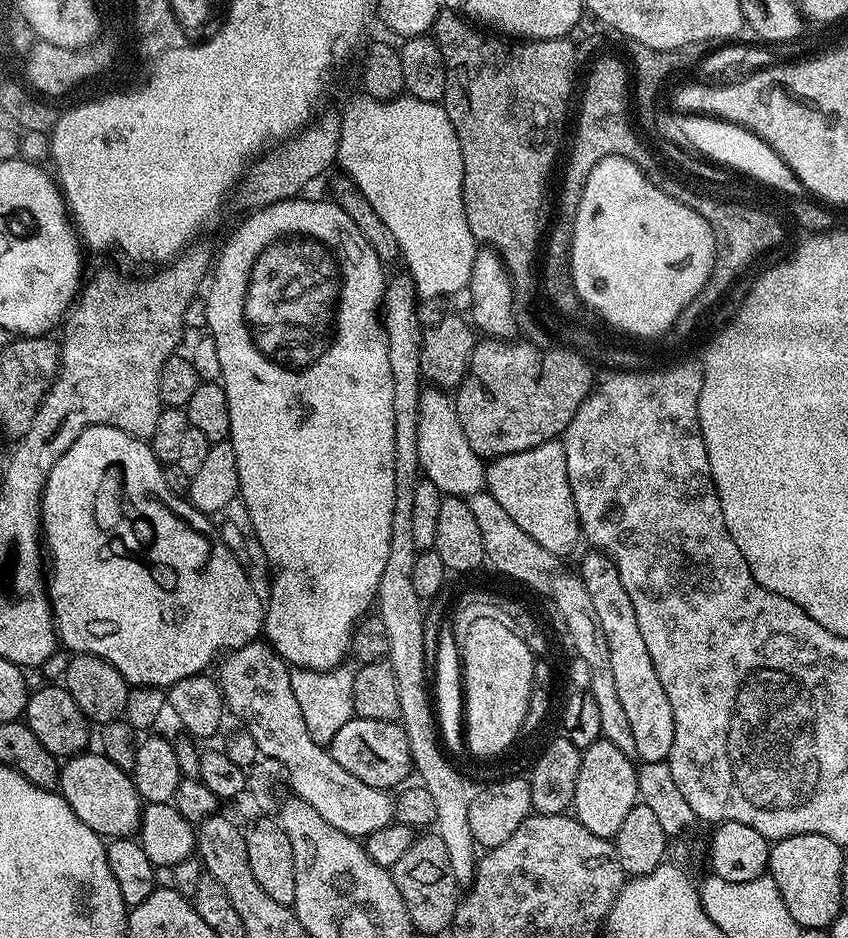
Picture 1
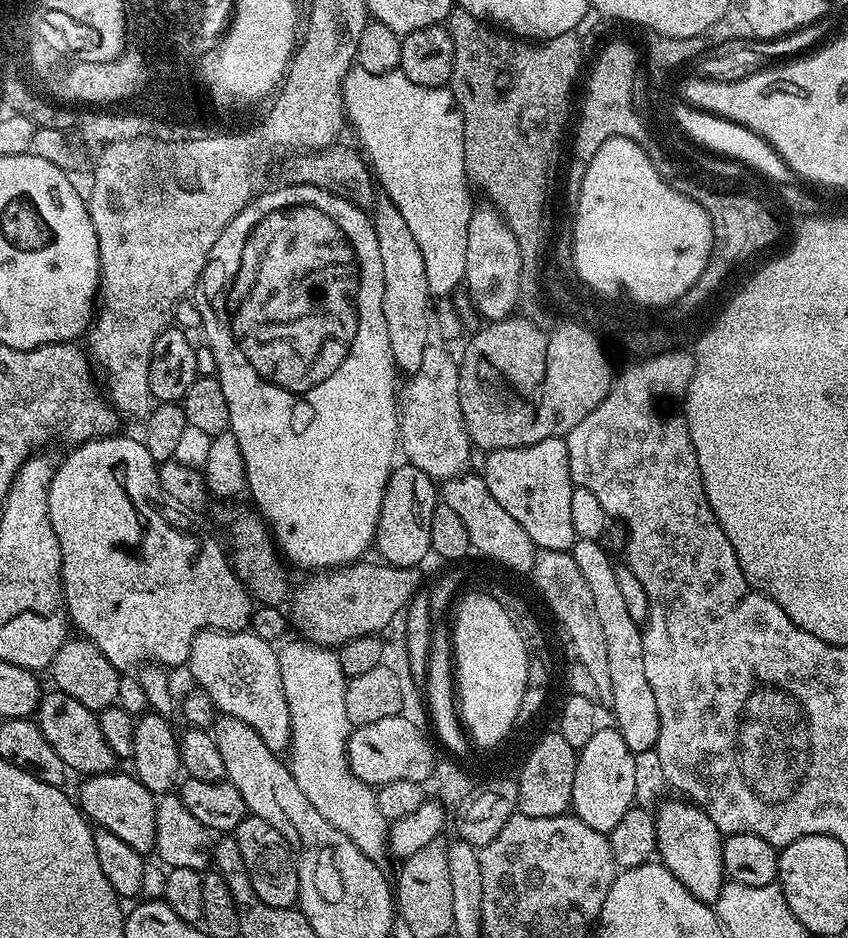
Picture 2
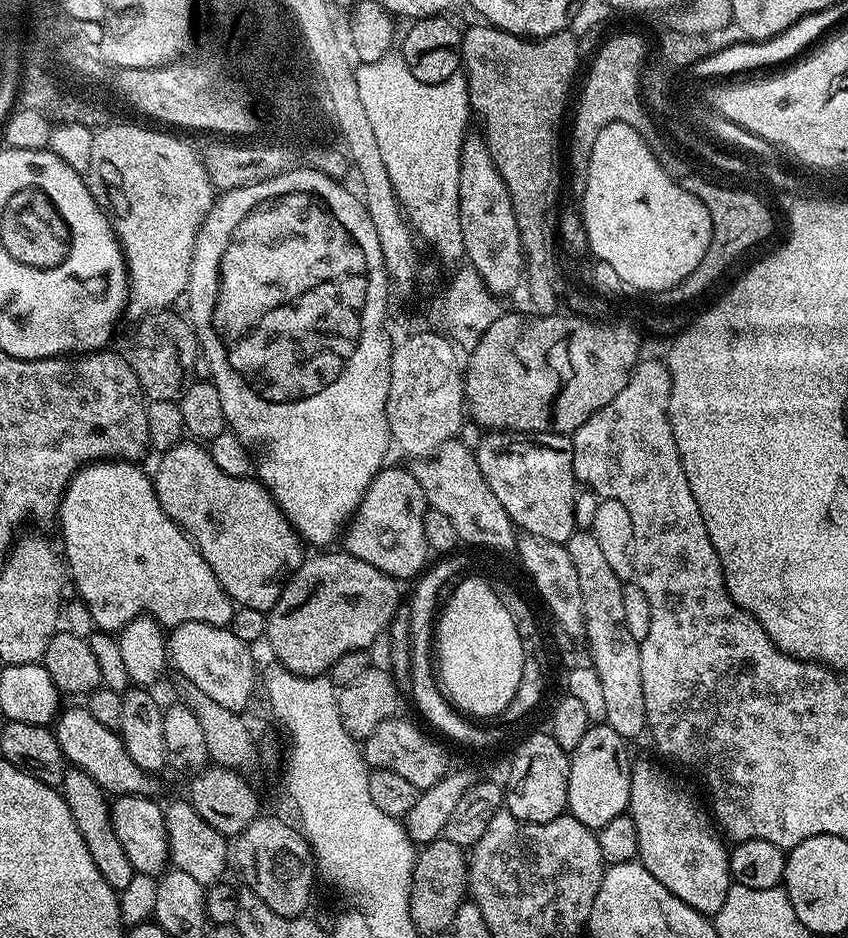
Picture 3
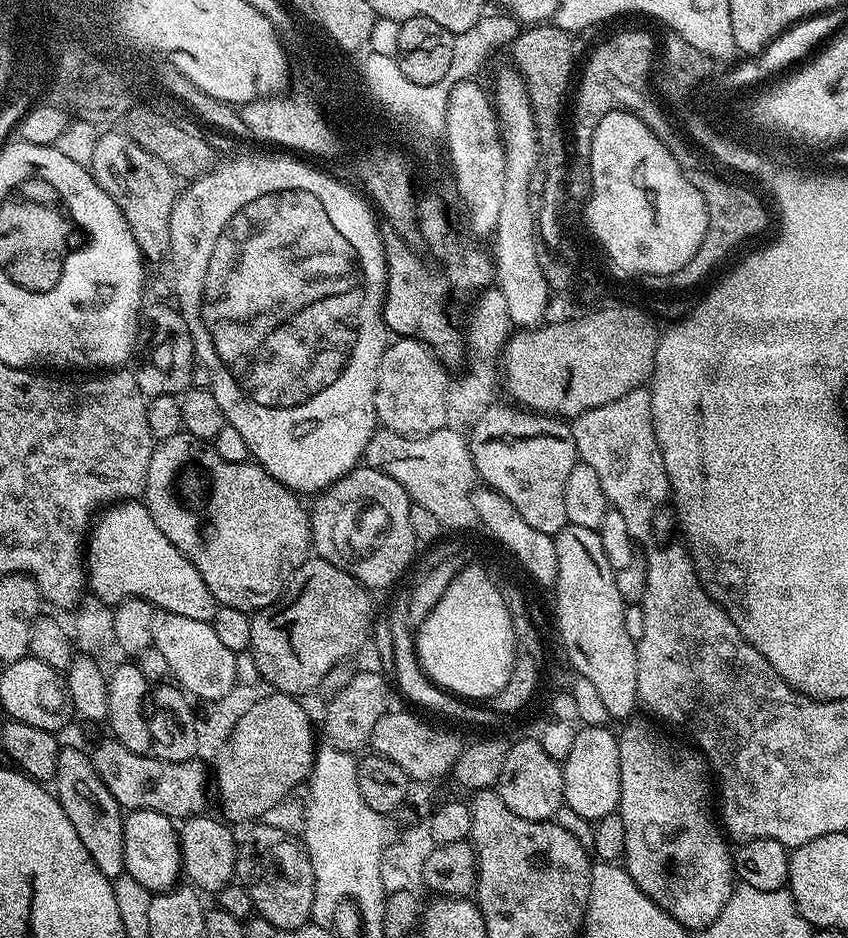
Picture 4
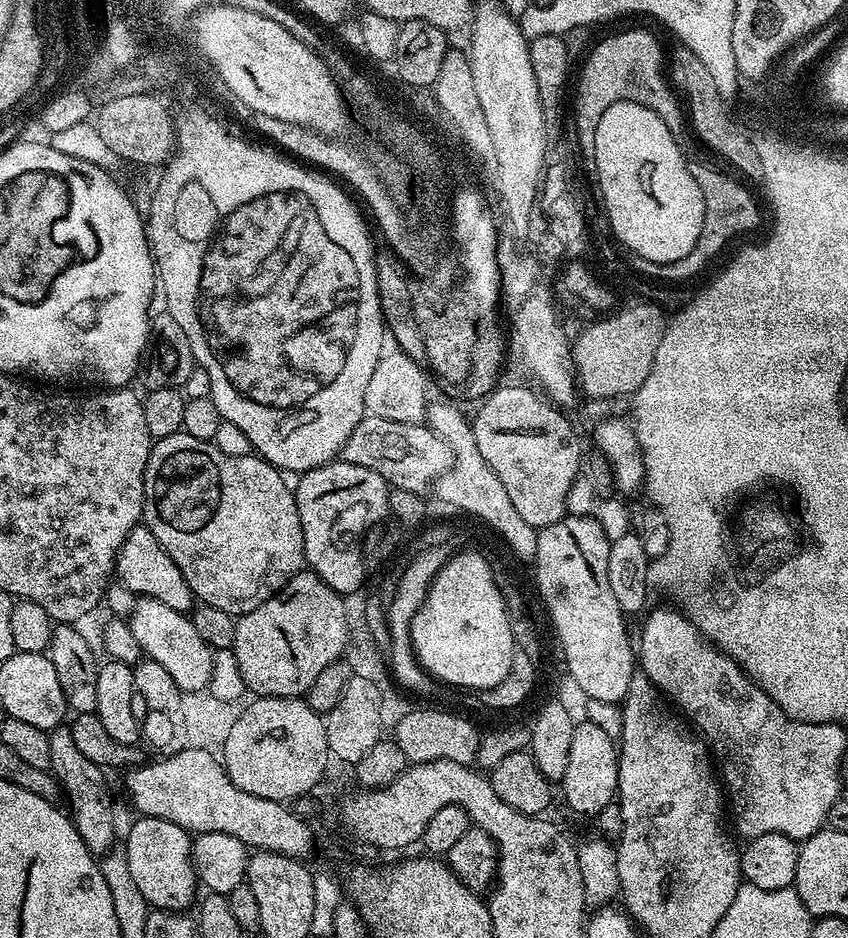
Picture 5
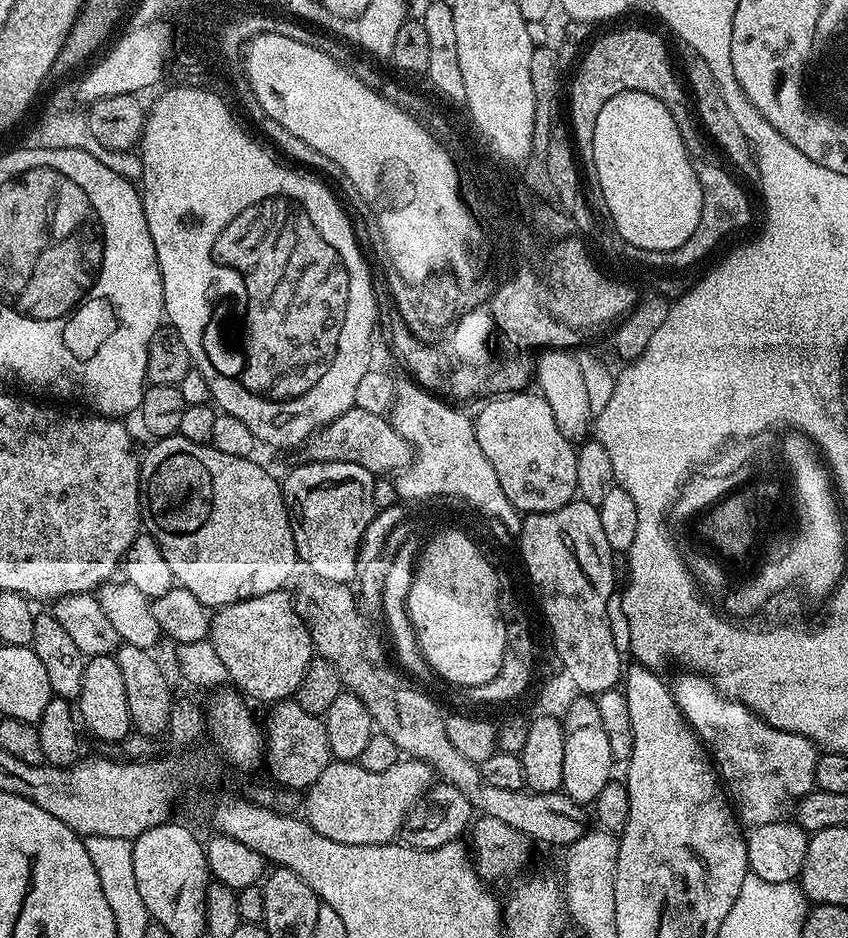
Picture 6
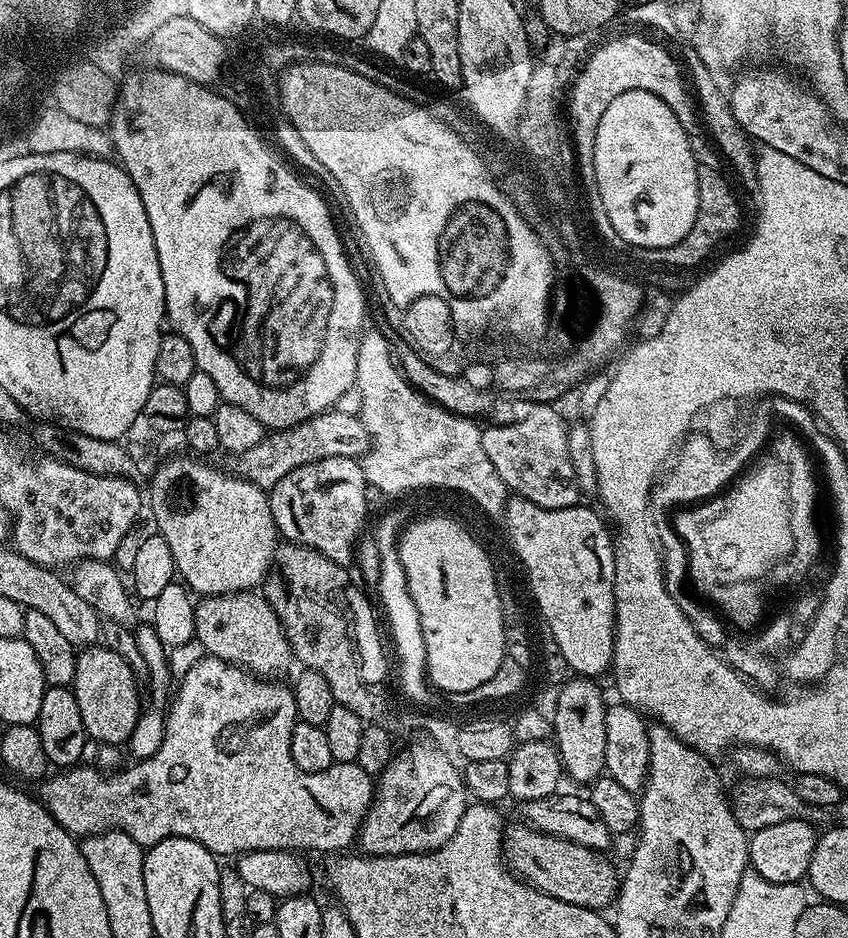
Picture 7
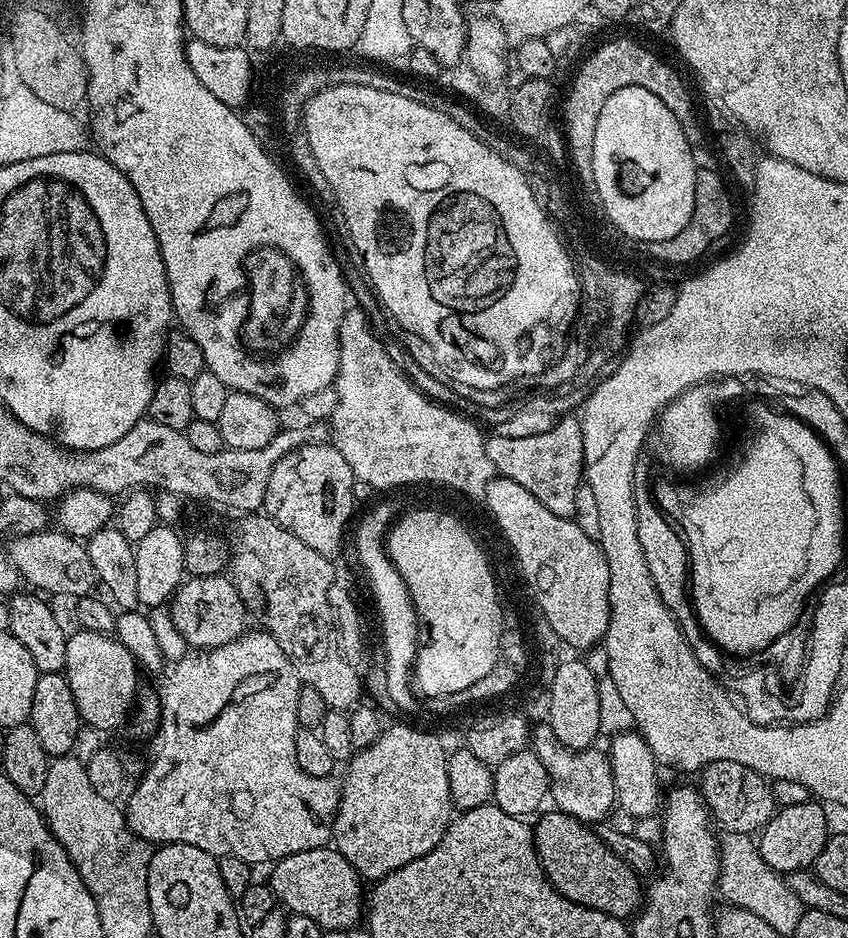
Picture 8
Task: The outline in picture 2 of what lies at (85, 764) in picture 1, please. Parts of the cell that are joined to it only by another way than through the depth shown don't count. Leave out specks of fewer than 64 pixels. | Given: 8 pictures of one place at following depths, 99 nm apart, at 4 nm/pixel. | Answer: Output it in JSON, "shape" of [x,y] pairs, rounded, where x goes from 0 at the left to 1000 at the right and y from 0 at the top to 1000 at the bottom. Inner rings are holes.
{"shape":[[[138,821],[114,827],[105,827],[98,834],[100,836],[94,840],[92,860],[113,883],[123,883],[130,889],[136,889],[138,893],[144,893],[144,898],[149,898],[149,902],[163,906],[166,910],[178,909],[183,905],[185,850],[177,842],[172,842],[172,838],[167,838],[167,834],[160,830],[159,826],[151,824],[150,827],[145,821]]]}

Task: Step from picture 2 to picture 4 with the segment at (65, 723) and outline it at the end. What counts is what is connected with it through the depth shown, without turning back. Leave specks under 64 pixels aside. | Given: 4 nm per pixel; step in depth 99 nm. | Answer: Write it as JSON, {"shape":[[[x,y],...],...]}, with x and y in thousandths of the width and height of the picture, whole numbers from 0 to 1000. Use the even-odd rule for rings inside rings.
{"shape":[[[124,787],[113,799],[107,799],[108,816],[116,821],[116,829],[125,834],[125,842],[134,846],[134,851],[142,856],[143,862],[157,866],[158,864],[186,864],[186,868],[196,868],[204,876],[216,876],[224,870],[239,867],[245,857],[245,844],[248,849],[248,823],[236,816],[235,809],[219,812],[196,812],[178,804],[158,804],[144,795],[144,791]]]}

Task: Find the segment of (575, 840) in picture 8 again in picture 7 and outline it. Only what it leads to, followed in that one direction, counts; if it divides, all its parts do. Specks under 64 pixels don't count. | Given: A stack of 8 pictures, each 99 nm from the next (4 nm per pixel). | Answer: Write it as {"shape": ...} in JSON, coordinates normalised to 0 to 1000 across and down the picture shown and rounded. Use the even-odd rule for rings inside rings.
{"shape":[[[617,876],[600,877],[594,884],[594,920],[604,931],[620,939],[626,947],[649,953],[649,957],[658,957],[663,962],[672,962],[677,966],[712,970],[721,965],[729,954],[729,925],[716,917],[716,912],[702,908],[698,904],[682,902],[667,893],[658,893],[653,889],[636,887]]]}

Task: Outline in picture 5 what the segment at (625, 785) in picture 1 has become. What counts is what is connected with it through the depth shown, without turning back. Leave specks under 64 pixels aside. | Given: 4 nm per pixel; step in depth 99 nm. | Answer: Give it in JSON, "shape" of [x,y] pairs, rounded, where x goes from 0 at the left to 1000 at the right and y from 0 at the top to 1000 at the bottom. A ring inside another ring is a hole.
{"shape":[[[690,767],[680,771],[677,788],[672,790],[672,813],[663,833],[665,853],[679,866],[700,872],[717,857],[728,852],[729,845],[729,793],[700,770]]]}

